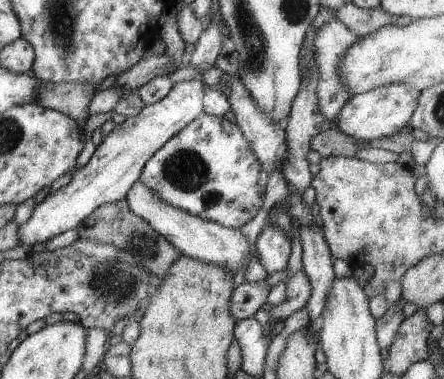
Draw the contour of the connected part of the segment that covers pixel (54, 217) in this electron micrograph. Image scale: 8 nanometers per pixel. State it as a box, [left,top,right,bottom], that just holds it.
[19,77,207,247]

